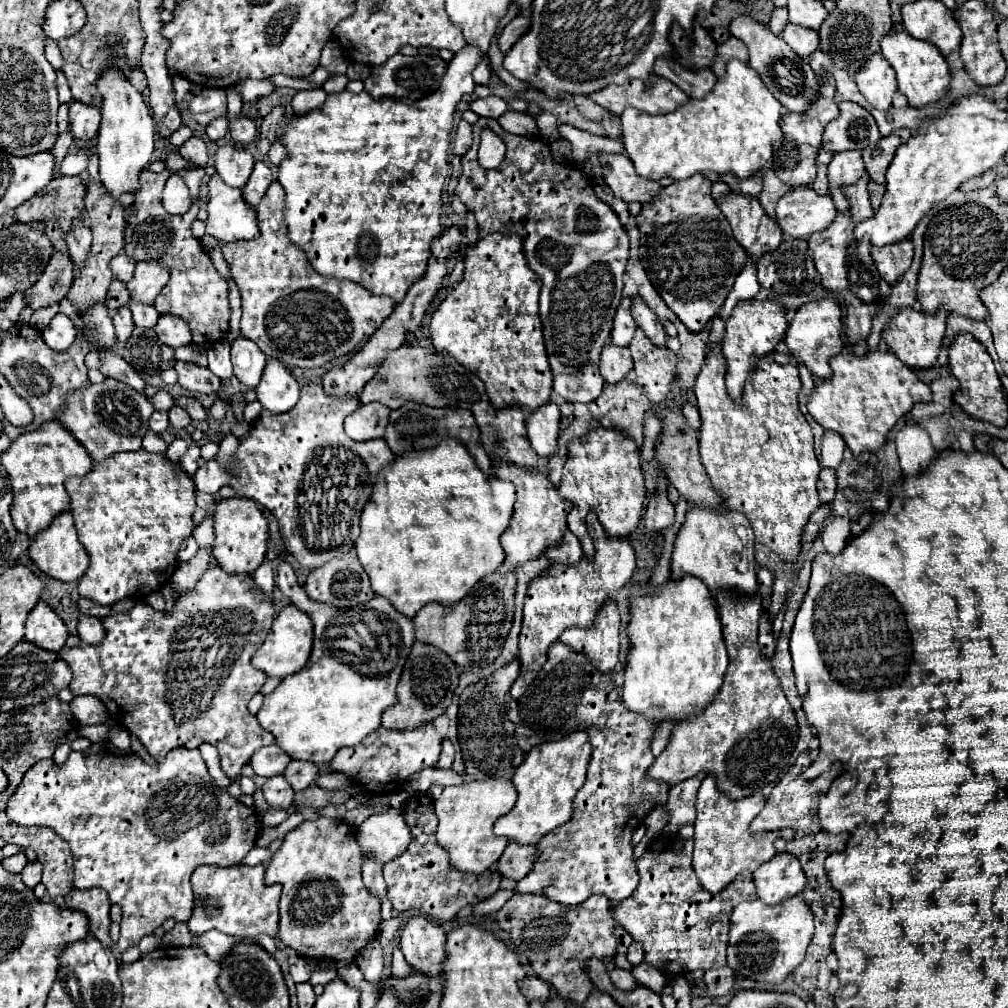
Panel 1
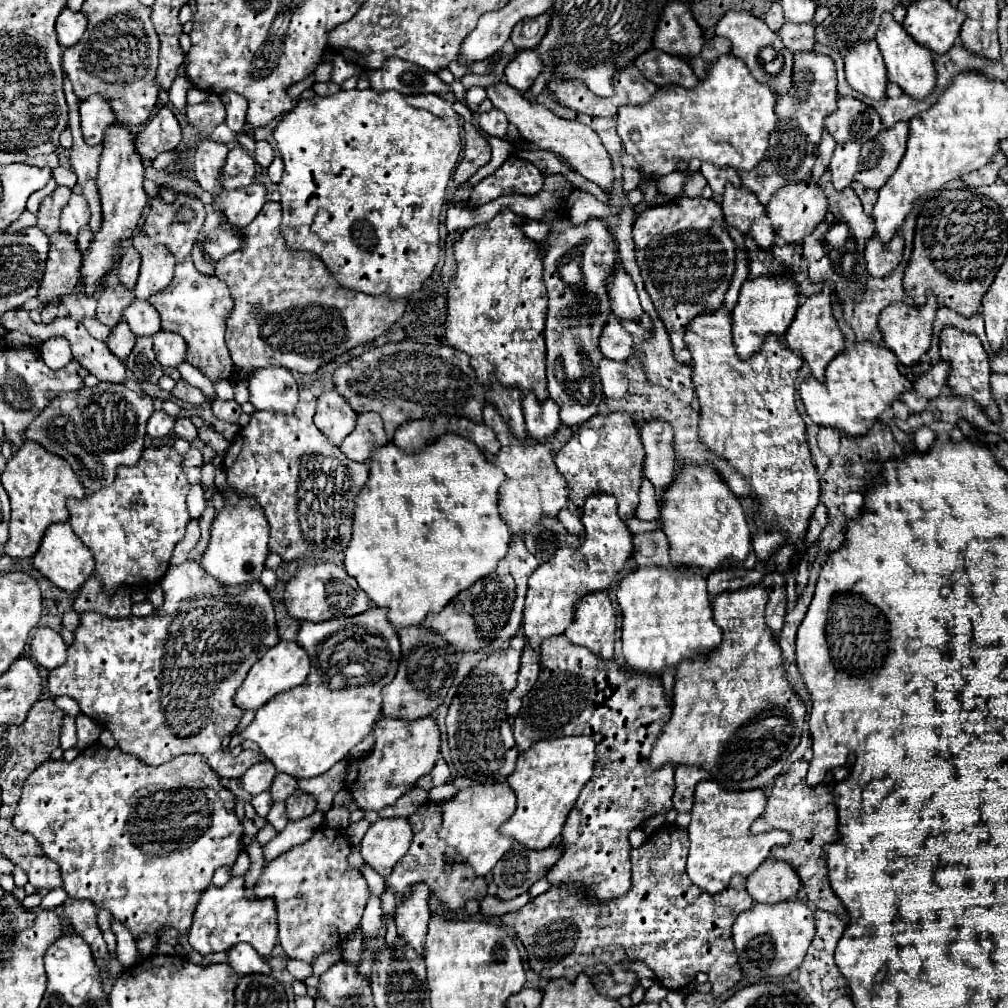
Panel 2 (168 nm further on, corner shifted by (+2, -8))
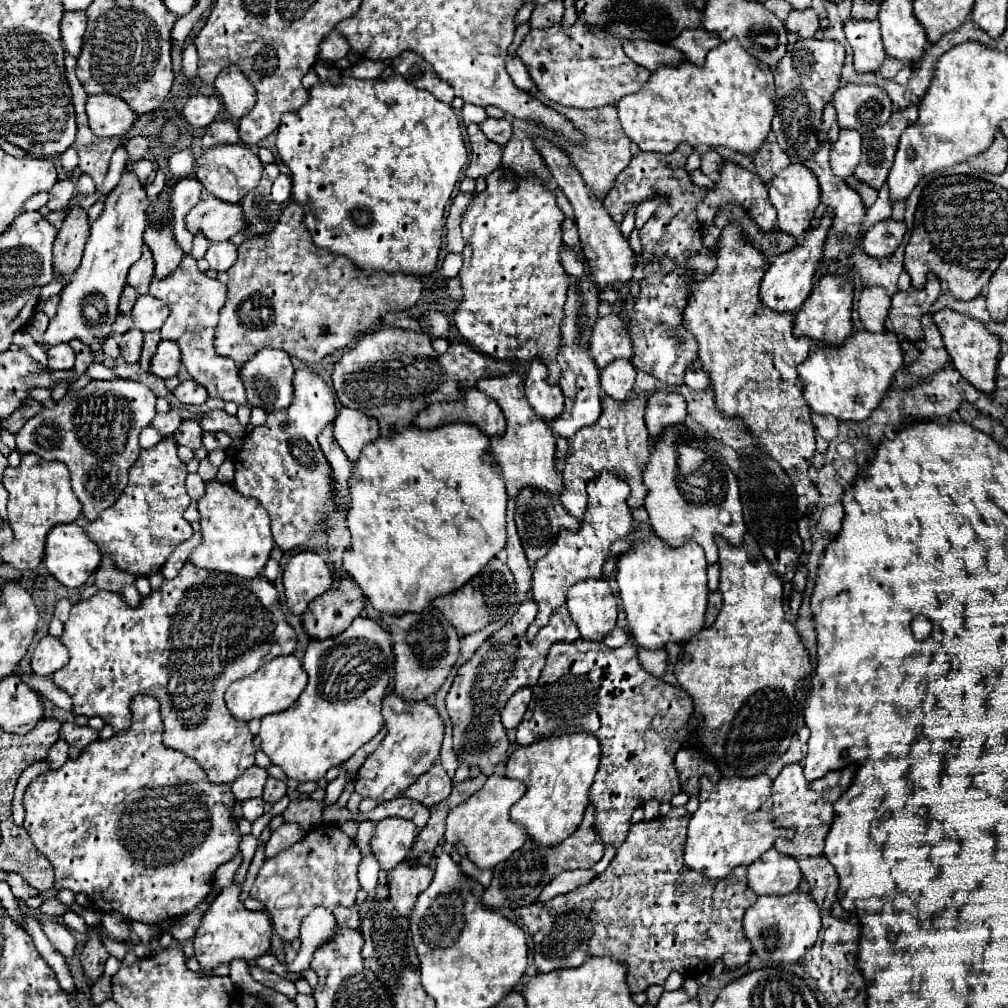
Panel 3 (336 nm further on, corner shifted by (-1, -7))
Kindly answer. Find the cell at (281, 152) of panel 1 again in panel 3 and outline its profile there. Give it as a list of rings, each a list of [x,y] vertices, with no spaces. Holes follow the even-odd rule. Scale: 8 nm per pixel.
[[[279,175],[277,179],[275,179],[275,183],[273,183],[273,201],[275,203],[283,203],[283,201],[287,201],[289,199],[289,195],[291,195],[291,179],[289,179],[289,175]]]

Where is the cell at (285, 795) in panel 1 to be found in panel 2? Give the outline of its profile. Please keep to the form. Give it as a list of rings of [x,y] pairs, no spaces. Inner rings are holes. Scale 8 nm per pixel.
[[[262,792],[262,794],[254,796],[254,798],[250,800],[250,804],[254,806],[254,810],[256,810],[256,814],[258,814],[258,816],[266,816],[266,814],[270,812],[272,798],[270,798],[270,794],[268,794],[268,792]]]

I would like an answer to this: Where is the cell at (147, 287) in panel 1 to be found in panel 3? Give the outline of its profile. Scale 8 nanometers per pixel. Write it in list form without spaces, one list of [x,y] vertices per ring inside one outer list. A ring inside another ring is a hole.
[[[163,189],[157,197],[151,199],[151,205],[147,209],[149,227],[145,229],[145,245],[149,245],[149,249],[153,253],[153,261],[155,261],[155,279],[171,275],[183,259],[183,249],[177,245],[177,241],[173,237],[173,231],[169,229],[171,221],[173,221],[173,213],[171,213],[171,207],[169,207],[169,191]]]

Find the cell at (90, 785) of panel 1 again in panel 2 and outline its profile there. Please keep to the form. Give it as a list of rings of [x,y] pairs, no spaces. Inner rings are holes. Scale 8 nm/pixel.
[[[92,744],[92,746],[84,748],[72,762],[48,760],[42,766],[38,766],[24,782],[24,790],[22,790],[22,796],[16,806],[16,814],[14,814],[12,822],[18,830],[32,834],[38,840],[38,844],[42,846],[42,852],[48,858],[52,858],[54,862],[58,862],[60,874],[62,874],[62,888],[68,892],[70,898],[84,898],[84,900],[90,898],[96,904],[96,908],[106,908],[114,918],[122,920],[128,926],[128,930],[134,934],[134,938],[138,938],[144,932],[156,934],[162,928],[176,928],[180,934],[186,934],[190,930],[192,914],[196,910],[198,898],[206,890],[206,886],[210,886],[214,872],[220,866],[232,866],[242,850],[242,824],[238,822],[238,818],[232,812],[212,810],[214,790],[226,790],[226,788],[220,784],[218,774],[214,774],[214,770],[210,770],[210,766],[198,754],[184,754],[184,756],[176,756],[160,766],[148,766],[132,754],[124,754],[118,746],[106,748],[100,744]]]

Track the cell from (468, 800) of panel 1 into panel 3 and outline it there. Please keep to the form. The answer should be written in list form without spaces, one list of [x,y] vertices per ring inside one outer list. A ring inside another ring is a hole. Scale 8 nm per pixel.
[[[491,775],[477,793],[473,793],[465,803],[451,809],[451,813],[447,815],[445,841],[465,845],[469,861],[479,869],[493,869],[497,863],[505,861],[513,851],[517,851],[527,839],[527,831],[509,819],[511,805],[515,805],[523,797],[525,789],[527,787],[521,781],[503,775]]]

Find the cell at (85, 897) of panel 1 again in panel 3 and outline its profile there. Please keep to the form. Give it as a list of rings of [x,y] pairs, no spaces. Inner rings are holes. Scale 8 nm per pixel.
[[[87,927],[87,943],[83,947],[83,953],[81,953],[81,965],[85,969],[85,977],[93,983],[101,977],[103,973],[103,965],[109,957],[107,949],[103,947],[101,943],[101,937],[99,937],[99,931],[95,927]]]

